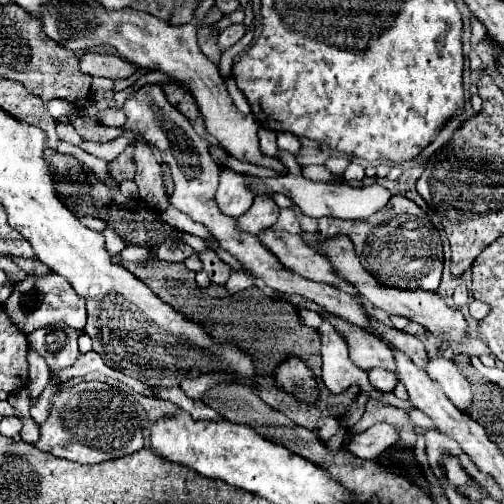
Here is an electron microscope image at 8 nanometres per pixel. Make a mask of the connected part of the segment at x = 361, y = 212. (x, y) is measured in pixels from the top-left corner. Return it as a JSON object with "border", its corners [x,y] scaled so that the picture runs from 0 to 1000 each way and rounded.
{"border":[[[558,302],[558,317],[569,329],[573,345],[569,349],[546,349],[546,353],[510,353],[510,349],[486,349],[490,369],[498,369],[506,389],[522,389],[522,385],[562,385],[569,393],[581,397],[585,409],[593,409],[593,417],[605,429],[617,433],[641,433],[641,429],[661,429],[661,433],[681,433],[681,437],[716,437],[736,429],[740,421],[748,421],[752,413],[760,413],[772,393],[776,381],[768,373],[760,373],[756,365],[736,365],[736,369],[720,369],[720,373],[704,373],[692,365],[661,365],[661,361],[617,361],[609,353],[597,349],[597,333],[585,317],[581,306],[573,302]]]}

